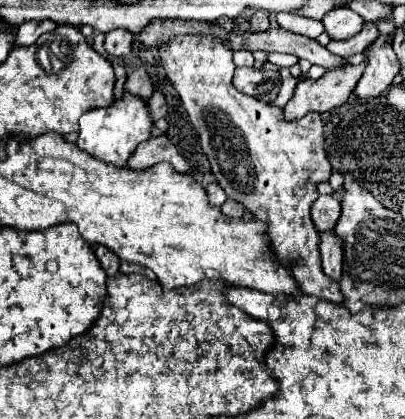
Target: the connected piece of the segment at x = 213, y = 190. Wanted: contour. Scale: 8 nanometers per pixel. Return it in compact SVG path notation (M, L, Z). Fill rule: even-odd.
M216 182L210 184L210 186L206 188L206 192L208 192L208 202L210 202L210 206L222 206L222 204L224 204L226 194L224 194L224 190L222 190Z

